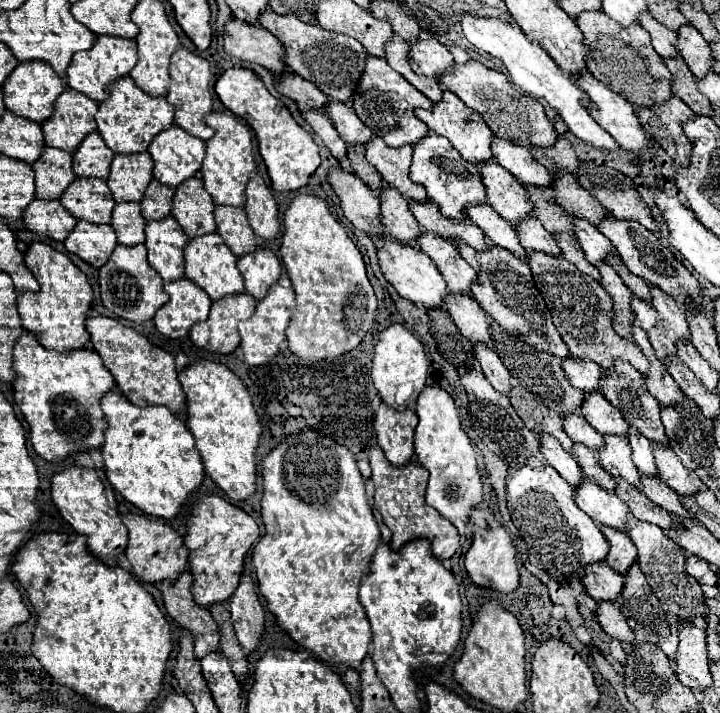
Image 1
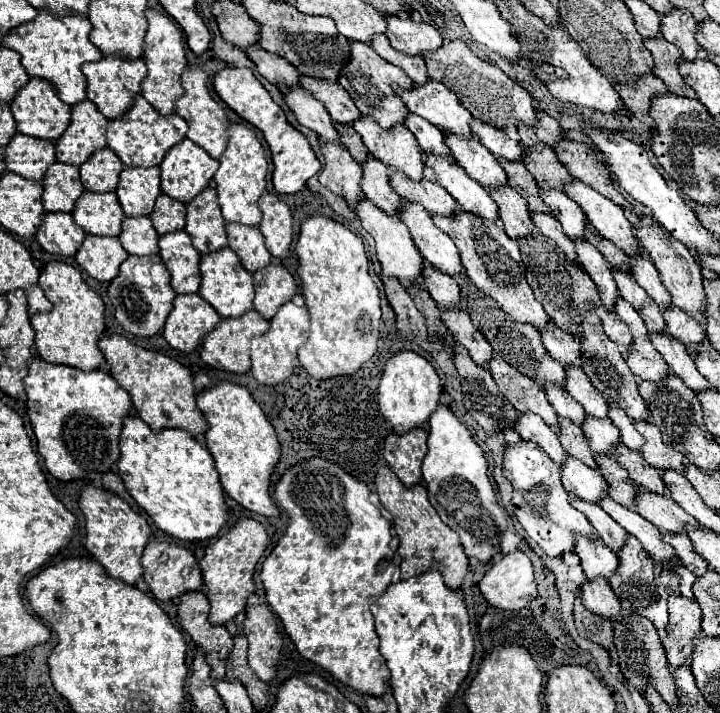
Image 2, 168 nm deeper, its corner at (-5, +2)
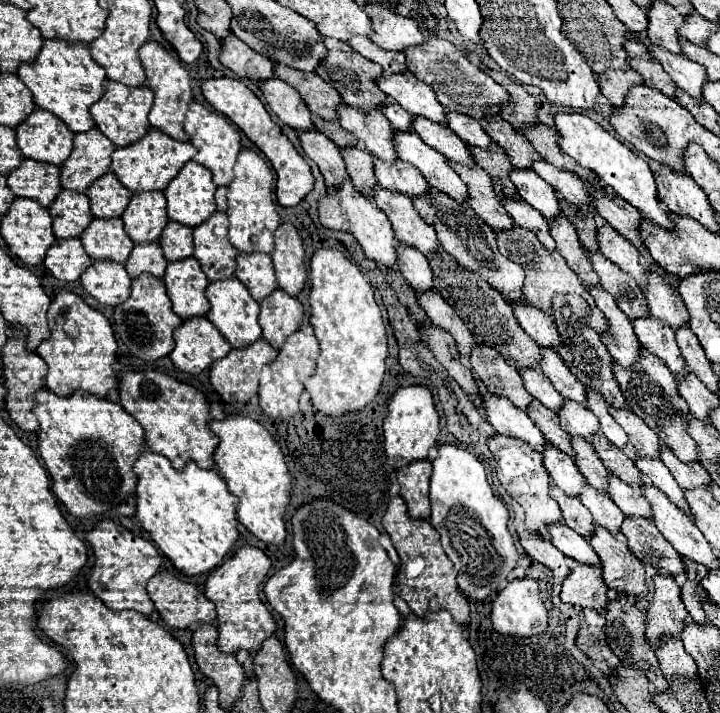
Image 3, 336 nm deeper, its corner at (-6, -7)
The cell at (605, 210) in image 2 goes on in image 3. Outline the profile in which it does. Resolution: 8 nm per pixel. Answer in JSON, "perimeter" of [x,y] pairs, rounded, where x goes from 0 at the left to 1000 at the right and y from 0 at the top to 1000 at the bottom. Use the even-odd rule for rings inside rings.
{"perimeter":[[[750,223],[750,226],[742,226],[739,229],[739,237],[758,254],[764,257],[789,285],[811,293],[814,299],[822,299],[819,288],[817,288],[817,268],[811,262],[811,254],[806,248],[800,248],[797,243],[792,240],[783,240],[783,237],[775,237],[769,231],[764,231],[761,226]]]}

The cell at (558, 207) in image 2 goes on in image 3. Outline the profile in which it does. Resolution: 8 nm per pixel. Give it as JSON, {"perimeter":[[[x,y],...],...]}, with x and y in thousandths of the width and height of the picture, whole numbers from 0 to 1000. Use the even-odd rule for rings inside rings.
{"perimeter":[[[711,237],[708,251],[717,268],[722,271],[722,276],[733,288],[747,293],[761,310],[778,302],[778,288],[772,282],[769,265],[753,248],[747,248],[739,237]]]}

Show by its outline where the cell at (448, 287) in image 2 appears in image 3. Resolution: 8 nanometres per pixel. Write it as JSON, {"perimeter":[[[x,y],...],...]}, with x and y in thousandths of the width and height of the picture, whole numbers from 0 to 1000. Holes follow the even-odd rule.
{"perimeter":[[[561,341],[550,344],[550,360],[553,360],[553,377],[561,386],[561,391],[572,400],[575,408],[597,408],[600,400],[600,377],[594,372],[594,363],[578,352],[575,346],[567,346]]]}

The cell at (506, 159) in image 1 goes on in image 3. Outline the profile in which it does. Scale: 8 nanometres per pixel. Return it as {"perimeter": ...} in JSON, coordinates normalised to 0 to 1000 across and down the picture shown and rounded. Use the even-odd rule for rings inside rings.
{"perimeter":[[[622,156],[622,178],[650,203],[661,203],[669,209],[678,209],[683,203],[681,192],[675,189],[675,184],[664,173],[664,167],[653,167],[644,158]]]}

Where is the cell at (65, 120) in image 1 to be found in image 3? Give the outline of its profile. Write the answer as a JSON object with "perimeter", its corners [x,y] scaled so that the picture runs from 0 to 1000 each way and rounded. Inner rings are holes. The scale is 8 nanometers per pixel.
{"perimeter":[[[133,178],[103,192],[103,209],[83,237],[89,265],[119,271],[119,265],[153,240],[153,220],[158,201]]]}

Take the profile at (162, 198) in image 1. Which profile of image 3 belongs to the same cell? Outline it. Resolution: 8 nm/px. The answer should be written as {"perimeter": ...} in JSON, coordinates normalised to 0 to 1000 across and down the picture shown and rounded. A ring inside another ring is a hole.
{"perimeter":[[[233,310],[225,332],[222,346],[228,352],[228,360],[233,366],[253,366],[267,358],[269,341],[267,341],[267,321],[256,318],[244,310]]]}

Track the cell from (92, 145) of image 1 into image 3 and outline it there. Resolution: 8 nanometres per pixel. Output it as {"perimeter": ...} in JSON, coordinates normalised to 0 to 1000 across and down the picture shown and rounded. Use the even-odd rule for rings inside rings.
{"perimeter":[[[147,243],[119,268],[125,279],[125,293],[133,307],[169,304],[183,271],[161,251],[158,243]]]}

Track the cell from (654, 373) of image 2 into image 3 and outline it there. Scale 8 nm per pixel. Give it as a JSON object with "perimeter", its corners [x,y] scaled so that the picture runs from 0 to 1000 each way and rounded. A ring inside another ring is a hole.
{"perimeter":[[[817,400],[811,403],[819,408],[819,414],[828,422],[828,431],[839,439],[844,450],[844,464],[836,473],[839,484],[844,487],[844,495],[864,515],[875,515],[883,506],[883,498],[889,492],[889,481],[875,456],[875,447],[867,442],[867,436],[858,433],[850,414],[842,411],[836,403],[817,403]]]}

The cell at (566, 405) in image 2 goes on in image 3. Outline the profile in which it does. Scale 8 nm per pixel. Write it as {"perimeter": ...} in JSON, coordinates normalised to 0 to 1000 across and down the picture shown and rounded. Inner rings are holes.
{"perimeter":[[[725,515],[722,526],[728,532],[731,548],[742,560],[747,560],[756,571],[761,571],[767,576],[778,574],[778,568],[783,565],[783,557],[767,543],[767,537],[761,534],[761,529],[753,520],[744,520],[744,518],[736,518],[736,515]]]}

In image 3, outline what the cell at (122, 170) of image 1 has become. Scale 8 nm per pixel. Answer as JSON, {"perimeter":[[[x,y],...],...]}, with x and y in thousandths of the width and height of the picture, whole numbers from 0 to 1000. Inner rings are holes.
{"perimeter":[[[189,271],[183,273],[172,302],[169,302],[175,327],[186,341],[219,341],[231,313],[231,279],[228,271]]]}

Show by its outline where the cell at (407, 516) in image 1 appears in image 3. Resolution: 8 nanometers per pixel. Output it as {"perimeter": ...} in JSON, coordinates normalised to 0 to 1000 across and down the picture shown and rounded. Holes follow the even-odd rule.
{"perimeter":[[[544,697],[539,705],[539,714],[531,725],[531,736],[533,736],[536,748],[542,750],[544,764],[550,767],[550,773],[556,778],[553,826],[556,826],[556,837],[567,846],[572,860],[581,865],[589,865],[600,857],[619,854],[619,857],[625,857],[631,874],[650,877],[653,874],[650,840],[633,823],[633,806],[636,804],[631,801],[628,790],[622,787],[614,764],[611,764],[611,750],[597,736],[597,731],[569,728],[561,700]]]}

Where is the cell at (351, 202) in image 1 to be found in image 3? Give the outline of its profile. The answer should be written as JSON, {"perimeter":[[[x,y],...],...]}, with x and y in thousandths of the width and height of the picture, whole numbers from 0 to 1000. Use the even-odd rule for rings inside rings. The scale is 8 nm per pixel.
{"perimeter":[[[417,184],[414,192],[422,215],[442,231],[456,262],[469,262],[478,251],[483,251],[472,206],[467,206],[453,189],[444,184]]]}

